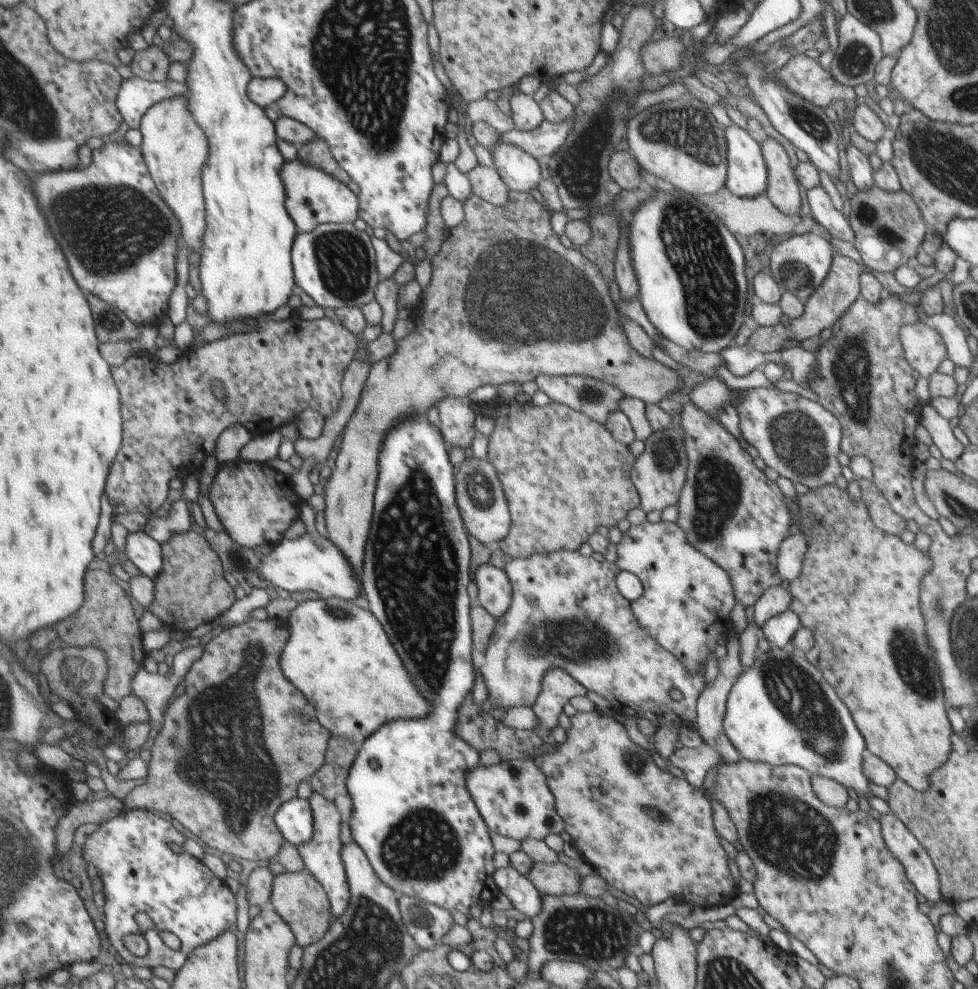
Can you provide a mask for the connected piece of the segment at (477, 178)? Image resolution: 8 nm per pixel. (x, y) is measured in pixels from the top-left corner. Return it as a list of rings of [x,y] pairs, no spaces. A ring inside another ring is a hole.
[[[476,165],[465,176],[470,184],[470,192],[491,206],[501,206],[509,197],[509,188],[502,181],[498,171]]]

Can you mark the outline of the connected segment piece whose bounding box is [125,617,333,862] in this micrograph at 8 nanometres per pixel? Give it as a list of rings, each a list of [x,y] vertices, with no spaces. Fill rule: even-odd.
[[[254,617],[247,619],[240,625],[233,625],[225,628],[213,641],[206,646],[203,655],[190,666],[184,677],[184,694],[179,696],[171,704],[166,712],[166,720],[162,728],[153,737],[154,747],[152,748],[152,758],[149,766],[149,773],[146,782],[125,798],[127,809],[147,809],[158,810],[175,817],[179,822],[187,827],[197,838],[200,838],[211,848],[222,851],[223,854],[232,854],[234,858],[245,858],[249,860],[269,860],[277,859],[282,846],[284,836],[278,829],[274,816],[281,808],[282,804],[289,802],[298,796],[299,784],[309,780],[321,766],[326,764],[326,754],[330,748],[330,740],[333,736],[327,727],[324,727],[320,720],[317,720],[316,708],[313,703],[286,677],[282,667],[282,654],[290,641],[292,632],[287,624],[287,619],[273,617],[265,620],[257,620]]]

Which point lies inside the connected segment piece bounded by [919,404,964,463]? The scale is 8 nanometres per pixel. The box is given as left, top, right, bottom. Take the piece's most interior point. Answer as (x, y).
(938, 428)

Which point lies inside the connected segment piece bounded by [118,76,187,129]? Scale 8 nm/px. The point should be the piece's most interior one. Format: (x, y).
(137, 96)

